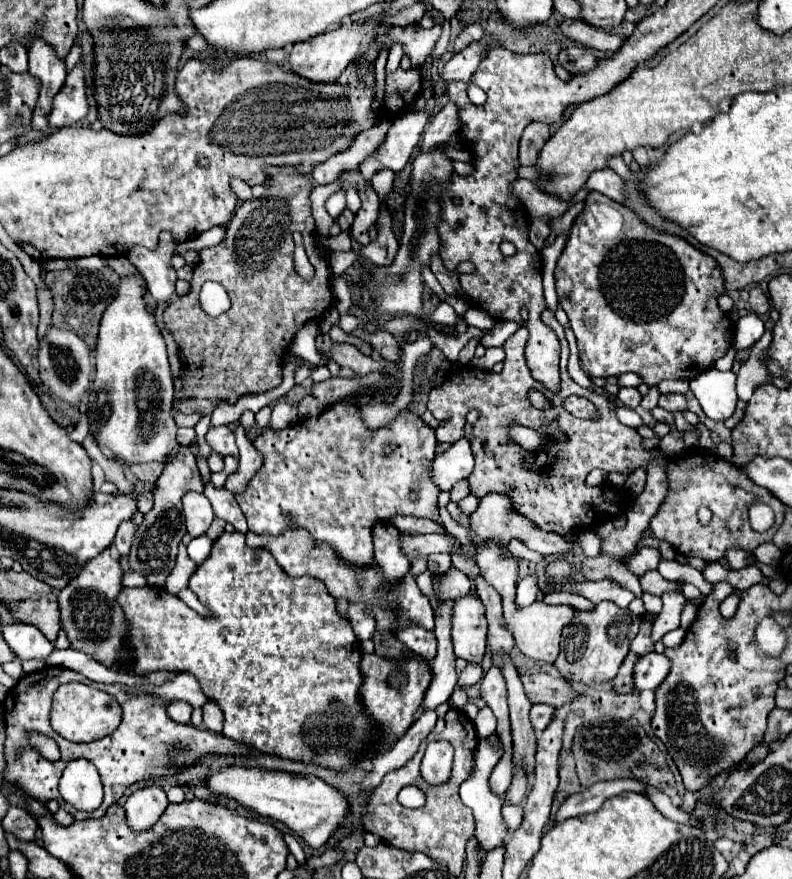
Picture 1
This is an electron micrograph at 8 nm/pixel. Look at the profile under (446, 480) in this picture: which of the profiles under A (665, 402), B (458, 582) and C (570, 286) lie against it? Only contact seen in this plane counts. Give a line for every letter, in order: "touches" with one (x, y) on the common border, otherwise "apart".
A: apart
B: apart
C: apart

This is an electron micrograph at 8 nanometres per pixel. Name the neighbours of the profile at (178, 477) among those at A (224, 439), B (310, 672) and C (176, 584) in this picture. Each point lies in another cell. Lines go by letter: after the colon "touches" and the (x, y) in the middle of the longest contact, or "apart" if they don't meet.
A: apart
B: touches (155, 586)
C: touches (174, 564)

